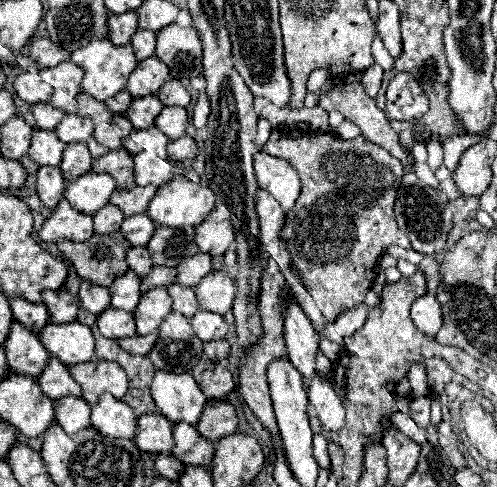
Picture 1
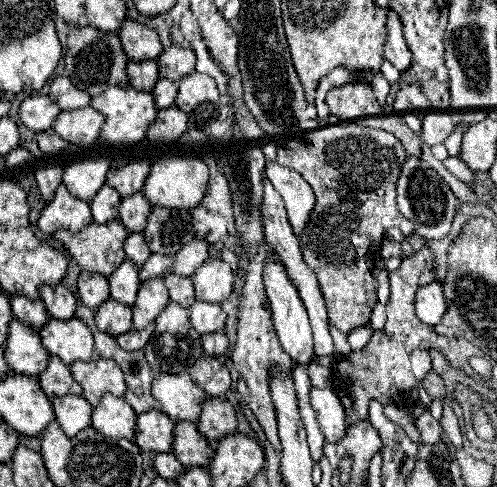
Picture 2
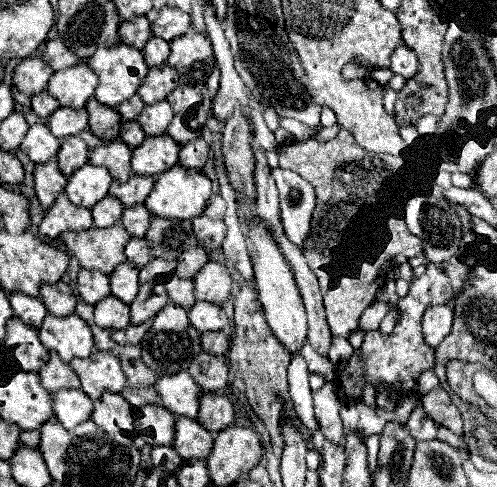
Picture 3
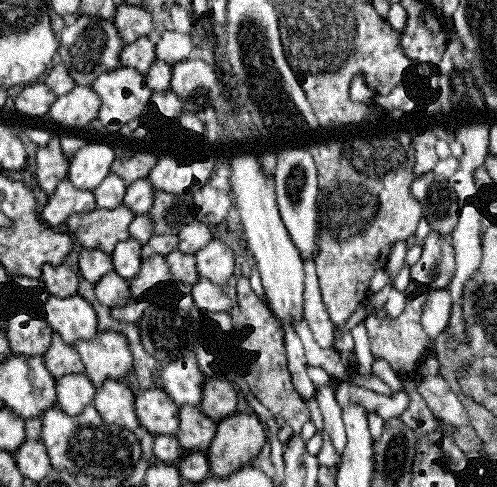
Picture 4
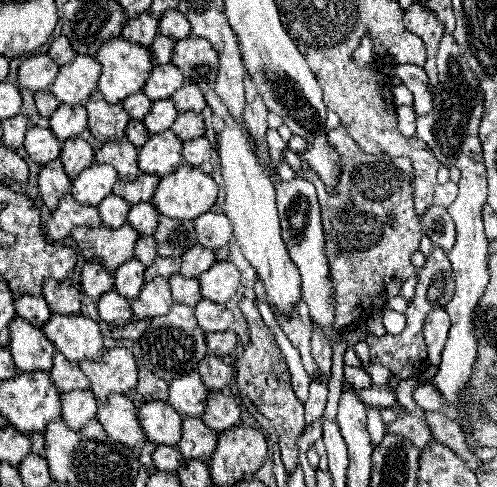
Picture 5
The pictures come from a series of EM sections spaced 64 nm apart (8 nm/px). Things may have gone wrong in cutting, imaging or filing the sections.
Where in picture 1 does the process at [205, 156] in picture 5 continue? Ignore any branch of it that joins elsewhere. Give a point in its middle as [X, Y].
[183, 150]

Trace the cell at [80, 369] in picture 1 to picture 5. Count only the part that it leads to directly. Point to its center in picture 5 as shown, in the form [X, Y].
[116, 373]

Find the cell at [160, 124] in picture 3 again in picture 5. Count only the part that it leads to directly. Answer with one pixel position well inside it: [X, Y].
[161, 117]

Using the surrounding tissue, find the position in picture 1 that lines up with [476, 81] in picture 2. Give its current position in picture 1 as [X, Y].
[472, 75]

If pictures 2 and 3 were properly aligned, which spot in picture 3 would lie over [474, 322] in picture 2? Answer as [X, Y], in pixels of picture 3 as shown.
[480, 340]

